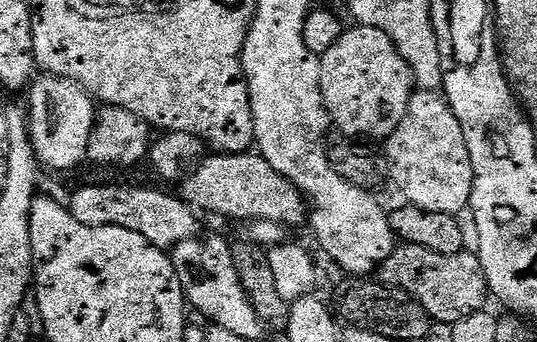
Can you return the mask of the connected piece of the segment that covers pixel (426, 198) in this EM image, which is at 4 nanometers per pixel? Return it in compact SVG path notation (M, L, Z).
M437 92L414 93L409 111L399 128L387 139L393 162L405 173L409 185L408 201L427 212L460 215L468 211L475 183L473 158L469 155L469 142L465 130L453 110Z

